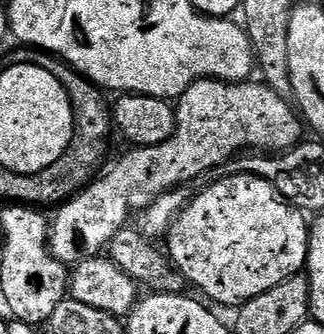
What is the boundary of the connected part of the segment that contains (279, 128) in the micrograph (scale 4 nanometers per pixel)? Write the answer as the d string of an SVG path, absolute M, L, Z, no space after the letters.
M197 79L176 100L176 129L168 141L130 149L55 210L58 212L54 219L52 215L48 227L48 242L54 258L67 265L77 265L83 259L101 256L109 248L112 237L131 222L130 214L141 212L156 197L185 188L185 183L200 178L213 167L221 168L239 153L289 151L303 142L304 123L291 100L267 87L265 82L254 82Z

